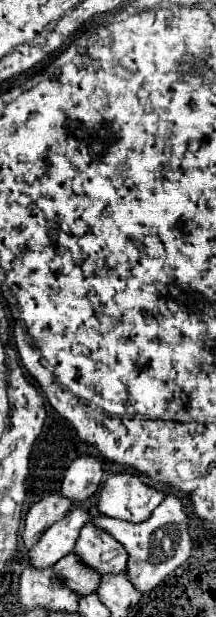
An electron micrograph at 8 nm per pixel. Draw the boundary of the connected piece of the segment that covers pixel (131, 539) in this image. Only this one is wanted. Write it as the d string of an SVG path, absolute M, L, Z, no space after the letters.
M175 493L167 495L163 503L151 513L151 517L145 519L143 523L127 523L105 515L97 515L93 523L105 529L107 533L111 533L127 549L129 553L127 575L131 583L143 593L157 587L169 573L173 573L179 565L183 565L191 555L191 547L193 547L189 533L191 517L183 505L183 499L179 499Z

